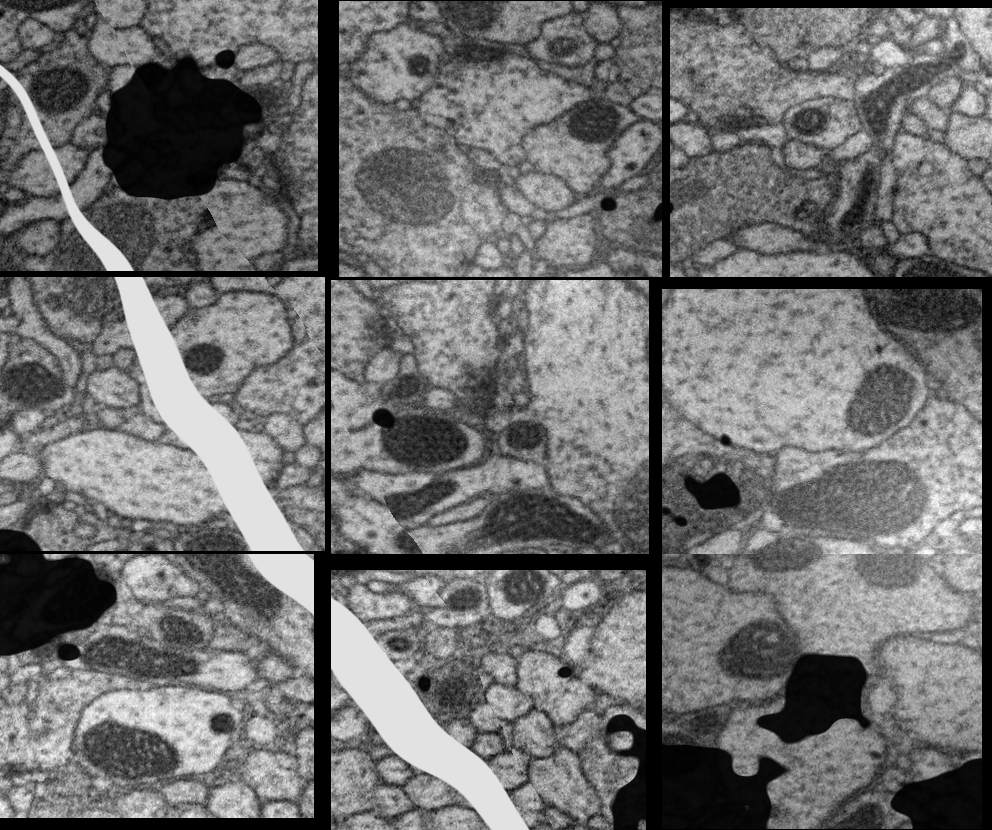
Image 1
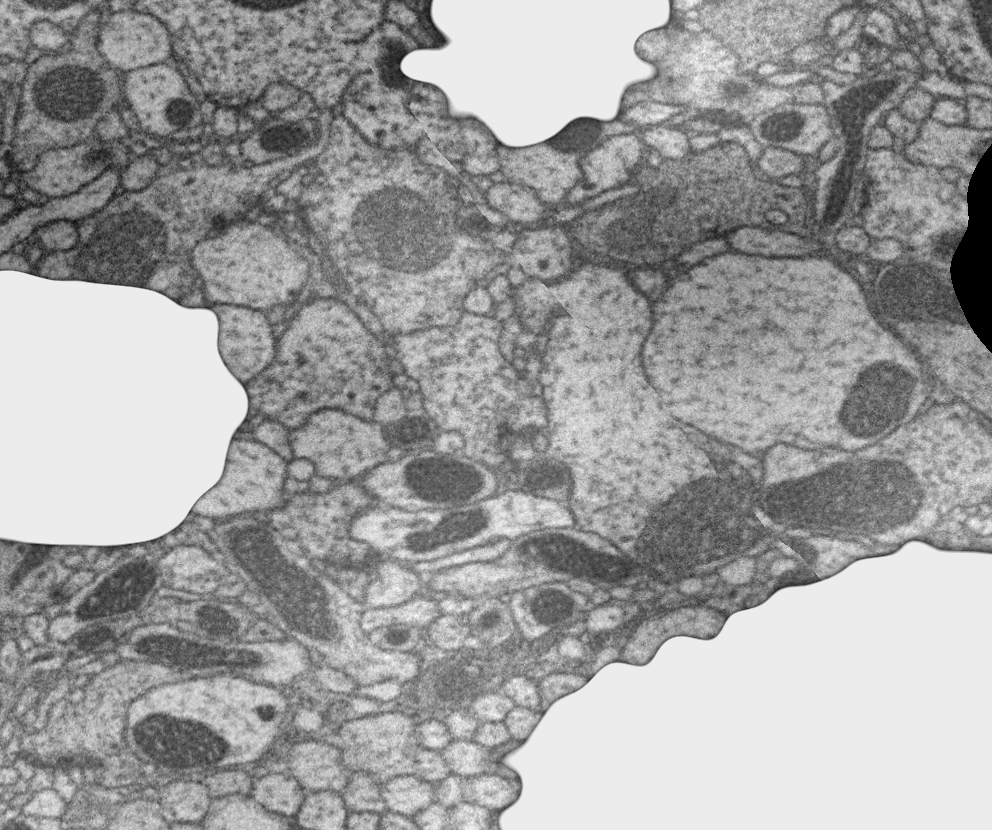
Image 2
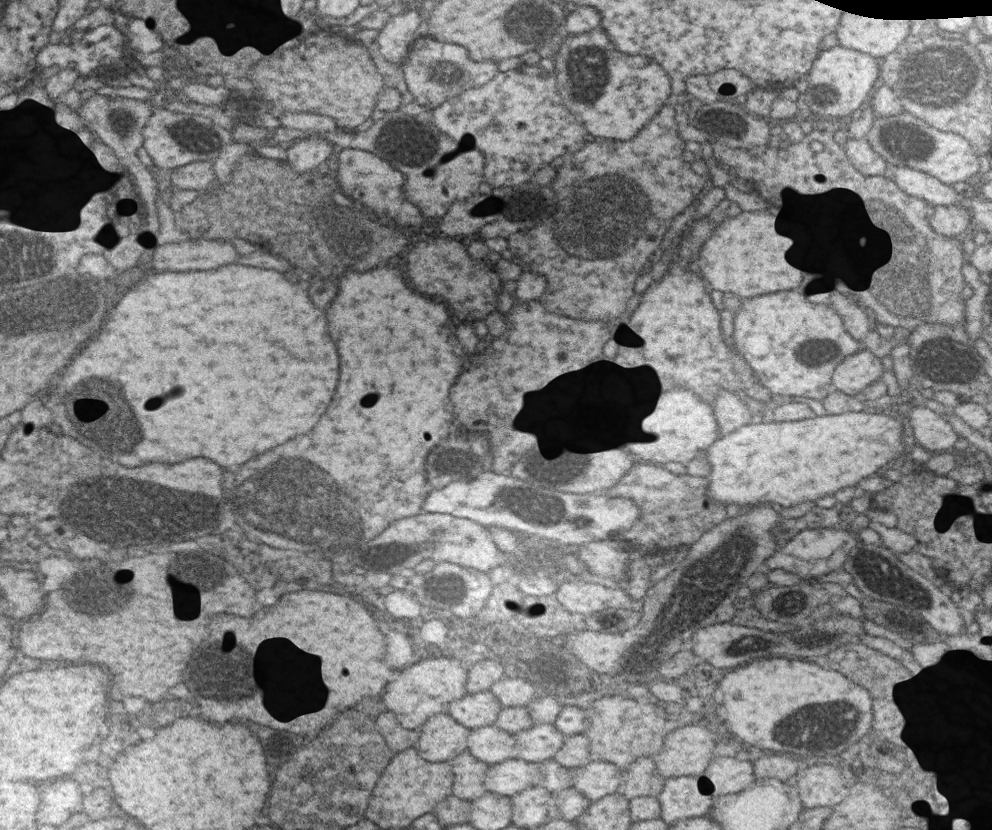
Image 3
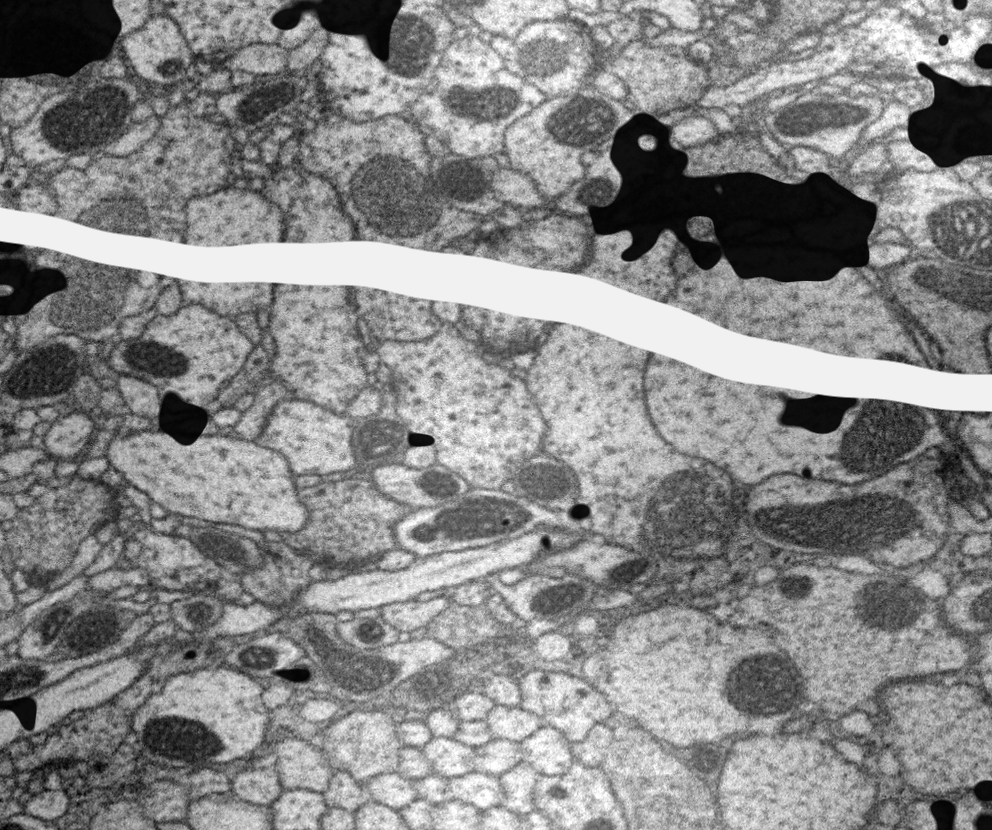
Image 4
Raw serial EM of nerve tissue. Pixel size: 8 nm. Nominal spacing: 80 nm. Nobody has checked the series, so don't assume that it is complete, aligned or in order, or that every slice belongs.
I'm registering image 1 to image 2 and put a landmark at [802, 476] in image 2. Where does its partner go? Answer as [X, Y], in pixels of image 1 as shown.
[806, 477]

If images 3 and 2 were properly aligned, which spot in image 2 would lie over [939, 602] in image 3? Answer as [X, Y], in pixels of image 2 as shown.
[64, 616]

